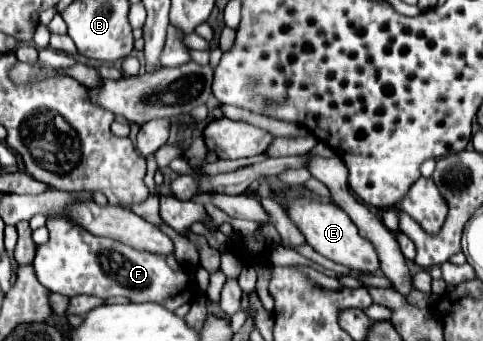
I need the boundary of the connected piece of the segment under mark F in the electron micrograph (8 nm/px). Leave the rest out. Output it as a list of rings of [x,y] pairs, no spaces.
[[[47,218],[49,242],[37,246],[37,256],[33,260],[39,282],[51,292],[63,296],[93,294],[99,298],[129,298],[131,302],[157,302],[167,310],[177,310],[189,304],[193,298],[193,288],[187,272],[175,260],[175,256],[159,256],[133,250],[121,242],[93,236],[65,218]]]

